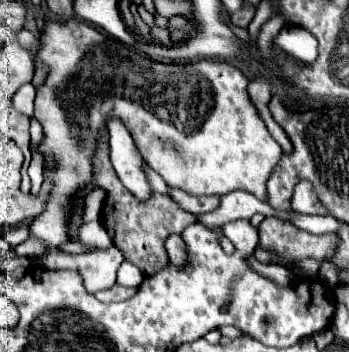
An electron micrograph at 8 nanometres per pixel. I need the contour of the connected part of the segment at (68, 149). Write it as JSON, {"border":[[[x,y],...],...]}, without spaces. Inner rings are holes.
{"border":[[[70,19],[66,23],[50,23],[42,37],[38,57],[50,67],[46,83],[36,93],[34,117],[44,127],[44,141],[40,145],[42,155],[56,155],[58,167],[52,171],[54,189],[52,201],[44,213],[30,223],[30,237],[44,241],[46,245],[60,245],[68,241],[66,215],[70,211],[70,197],[86,185],[92,185],[90,157],[96,149],[98,131],[106,125],[108,117],[120,117],[128,131],[138,141],[138,149],[148,165],[158,171],[170,187],[184,189],[192,195],[226,195],[236,189],[254,193],[266,201],[266,181],[280,163],[284,151],[270,135],[258,109],[248,95],[246,75],[224,61],[196,61],[186,65],[164,65],[148,59],[134,47],[118,43],[110,35],[102,35],[82,19]]]}

